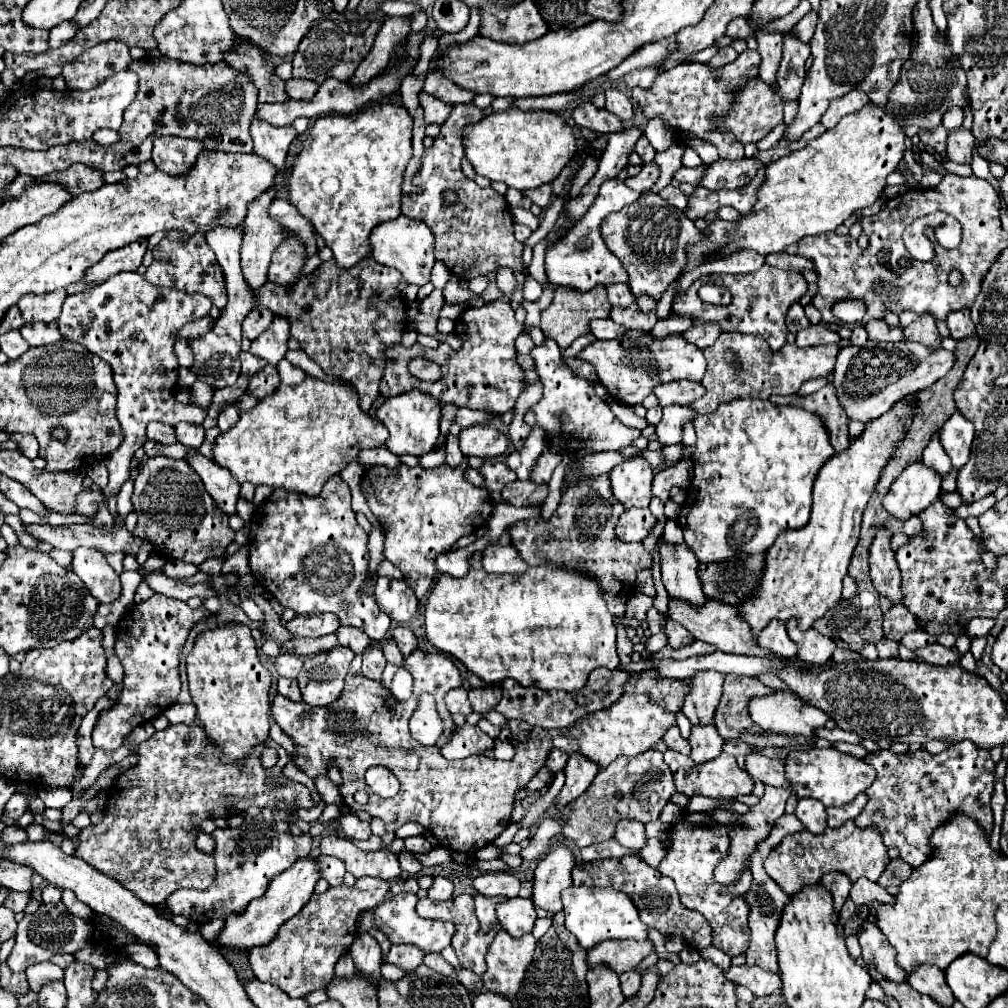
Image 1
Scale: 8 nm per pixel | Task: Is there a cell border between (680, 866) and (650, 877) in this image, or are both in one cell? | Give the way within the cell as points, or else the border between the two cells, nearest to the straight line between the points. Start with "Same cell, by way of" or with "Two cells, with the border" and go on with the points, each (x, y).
Two cells, with the border (658, 869), (660, 874), (671, 878), (675, 882), (682, 904), (687, 906), (687, 909), (699, 912), (706, 918), (711, 926), (713, 939)

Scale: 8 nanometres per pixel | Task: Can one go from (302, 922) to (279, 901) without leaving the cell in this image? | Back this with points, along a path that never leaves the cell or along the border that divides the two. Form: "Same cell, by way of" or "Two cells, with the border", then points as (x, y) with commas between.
Two cells, with the border (249, 951), (273, 942), (273, 939), (278, 935), (278, 930), (281, 930), (282, 924), (296, 916), (310, 901), (313, 894)

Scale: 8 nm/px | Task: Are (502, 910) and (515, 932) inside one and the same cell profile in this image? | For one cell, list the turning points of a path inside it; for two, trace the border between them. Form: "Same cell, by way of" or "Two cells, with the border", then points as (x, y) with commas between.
Same cell, by way of (512, 915)

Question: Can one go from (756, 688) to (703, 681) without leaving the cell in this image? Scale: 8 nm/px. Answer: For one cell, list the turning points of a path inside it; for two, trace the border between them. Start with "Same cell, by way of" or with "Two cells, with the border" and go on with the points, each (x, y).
Two cells, with the border (713, 724), (714, 716), (716, 710), (718, 709), (723, 694), (723, 683), (725, 680), (725, 675)

